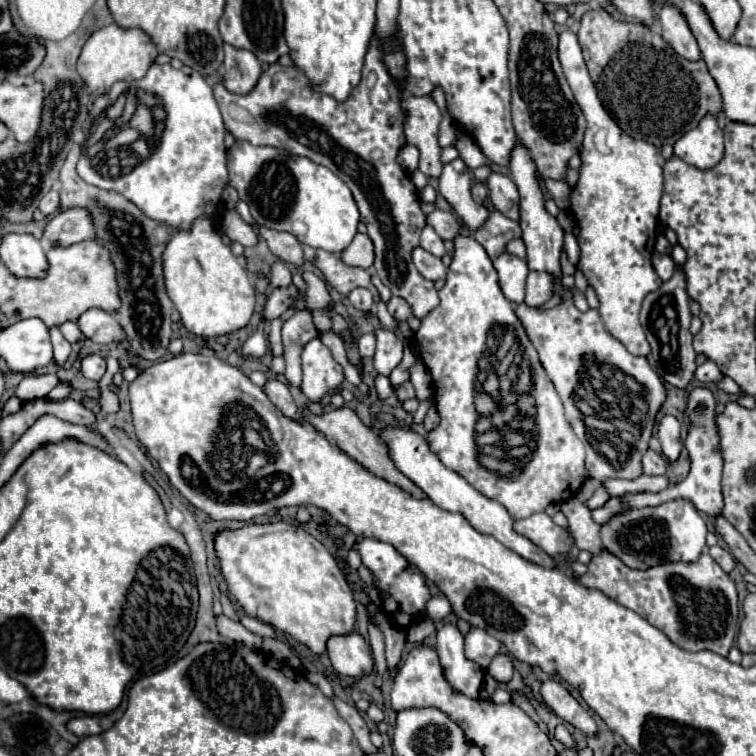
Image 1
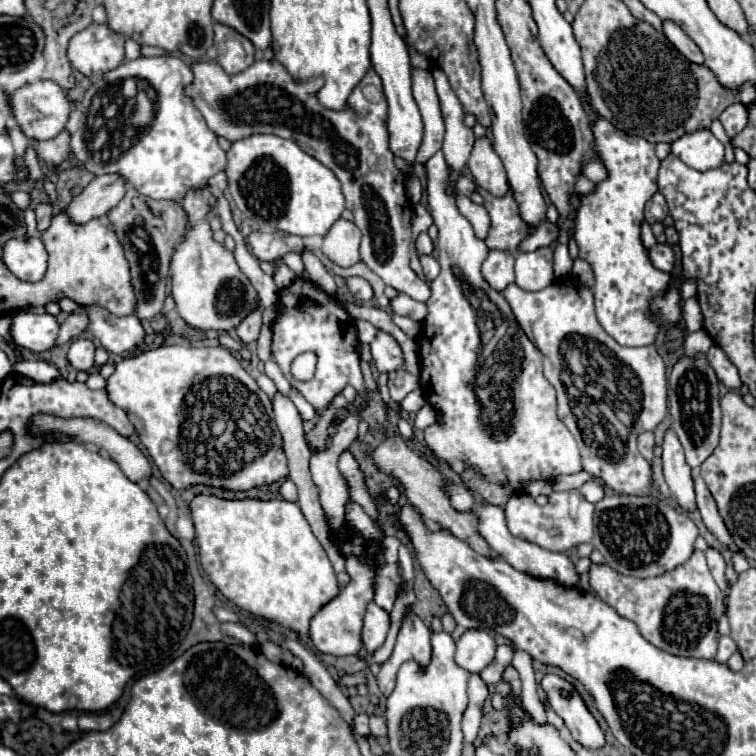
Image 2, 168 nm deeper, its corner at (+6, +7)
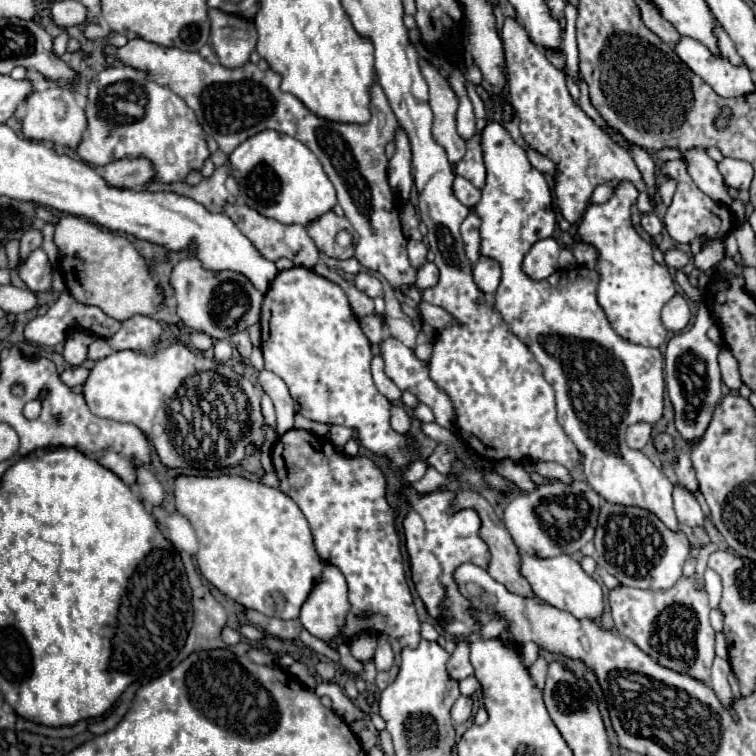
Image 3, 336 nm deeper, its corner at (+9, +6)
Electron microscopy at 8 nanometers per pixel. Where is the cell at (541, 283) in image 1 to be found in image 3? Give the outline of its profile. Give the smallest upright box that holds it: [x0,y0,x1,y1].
[523,238,559,280]

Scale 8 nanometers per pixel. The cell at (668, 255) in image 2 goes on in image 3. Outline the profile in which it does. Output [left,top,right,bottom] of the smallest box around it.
[665,248,689,268]

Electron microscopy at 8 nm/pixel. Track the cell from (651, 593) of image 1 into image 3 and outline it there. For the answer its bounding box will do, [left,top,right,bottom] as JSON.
[607,576,715,682]

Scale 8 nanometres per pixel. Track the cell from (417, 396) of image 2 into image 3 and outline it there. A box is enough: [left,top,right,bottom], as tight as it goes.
[413,402,435,422]

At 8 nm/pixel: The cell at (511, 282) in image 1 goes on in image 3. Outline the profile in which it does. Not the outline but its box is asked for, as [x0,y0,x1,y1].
[473,256,501,294]

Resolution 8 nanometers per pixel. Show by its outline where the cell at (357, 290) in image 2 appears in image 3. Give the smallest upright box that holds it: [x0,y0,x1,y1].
[355,272,381,298]

